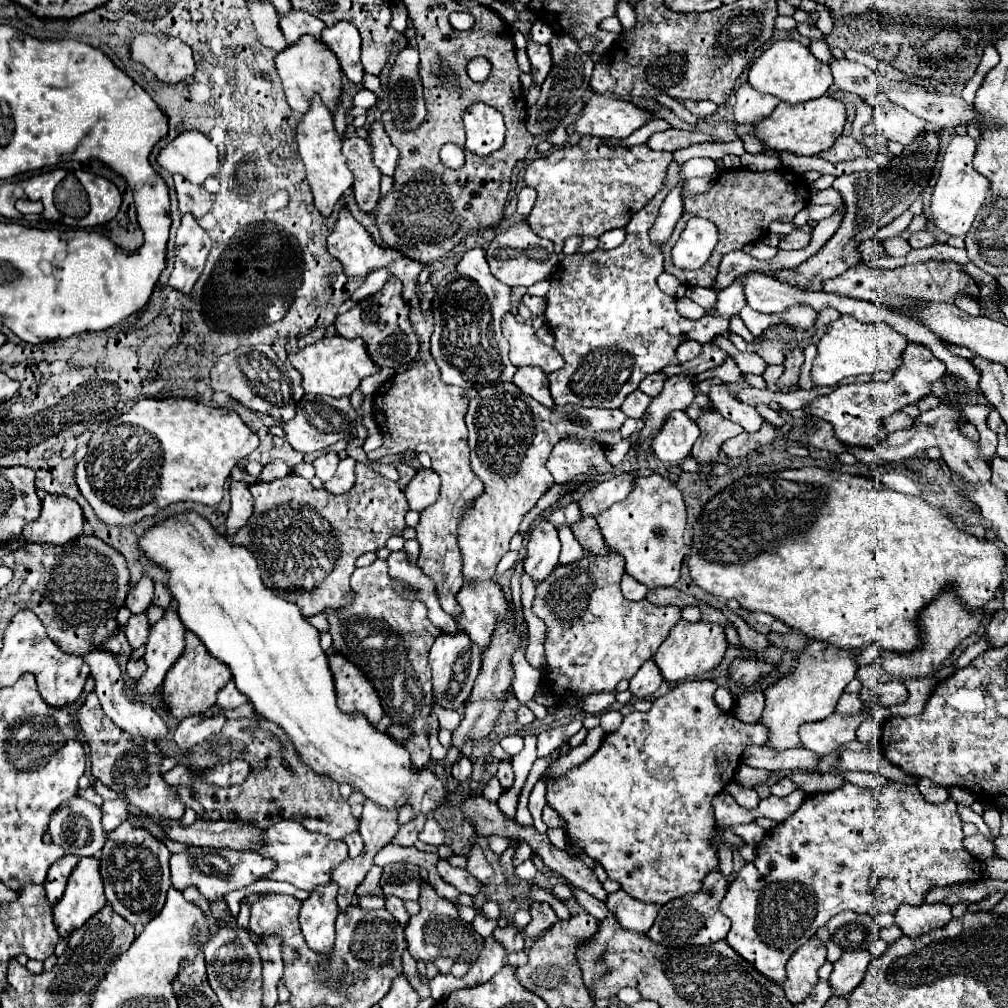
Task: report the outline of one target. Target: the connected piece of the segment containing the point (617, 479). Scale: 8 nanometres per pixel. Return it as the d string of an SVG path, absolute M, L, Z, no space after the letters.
M631 472L613 474L607 480L601 480L593 488L585 490L585 494L579 500L581 514L597 516L599 512L603 512L603 508L609 508L613 502L623 500L631 492L631 488L633 488L631 484L635 482L635 478L637 476L633 476Z

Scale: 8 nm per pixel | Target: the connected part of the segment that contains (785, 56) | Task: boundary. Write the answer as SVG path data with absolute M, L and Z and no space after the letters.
M777 40L763 50L763 54L749 68L749 84L753 84L755 90L773 94L783 102L797 104L827 94L829 86L833 84L833 74L829 66L817 60L803 44L795 40Z

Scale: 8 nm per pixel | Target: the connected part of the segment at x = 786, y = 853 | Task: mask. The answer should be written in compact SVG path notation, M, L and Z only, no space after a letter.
M845 782L841 788L833 790L833 792L821 792L821 794L811 794L805 798L805 802L801 804L801 808L789 816L785 822L777 824L775 828L767 830L763 840L757 844L757 858L749 864L743 866L737 872L735 882L729 886L723 902L721 902L721 912L733 922L731 930L727 934L727 942L735 948L735 952L739 952L739 956L743 956L747 962L751 962L759 972L763 972L763 976L777 980L777 984L783 984L785 980L785 964L789 960L789 956L801 946L805 944L821 926L825 926L835 914L843 912L843 910L853 910L859 914L871 914L877 916L879 912L891 912L895 914L899 904L921 904L925 892L931 886L951 886L951 884L961 884L961 882L975 882L983 878L983 868L981 862L975 860L965 848L963 848L963 830L961 830L961 816L957 812L957 802L953 798L947 798L945 802L939 804L931 804L923 798L923 794L919 792L919 788L915 784L907 786L901 782L887 782L883 788L861 788L855 786L851 782Z

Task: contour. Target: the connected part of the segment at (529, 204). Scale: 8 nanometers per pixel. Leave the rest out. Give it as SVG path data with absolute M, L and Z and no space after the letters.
M525 186L525 188L521 188L521 192L517 194L517 212L519 212L521 216L527 216L527 214L531 212L531 208L533 208L533 188Z

